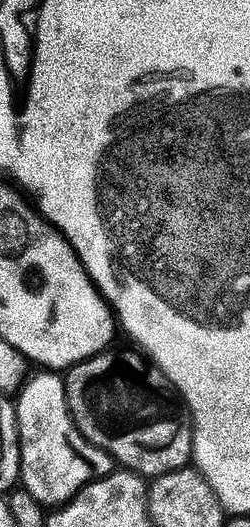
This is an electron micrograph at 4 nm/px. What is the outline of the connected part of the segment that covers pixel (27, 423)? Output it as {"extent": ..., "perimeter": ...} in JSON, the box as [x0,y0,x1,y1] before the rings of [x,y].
{"extent":[16,372,116,508],"perimeter":[[[38,372],[27,377],[16,398],[18,435],[22,437],[21,485],[47,508],[65,506],[79,492],[115,473],[116,463],[108,452],[96,448],[76,428],[66,403],[66,384],[58,372]]]}

